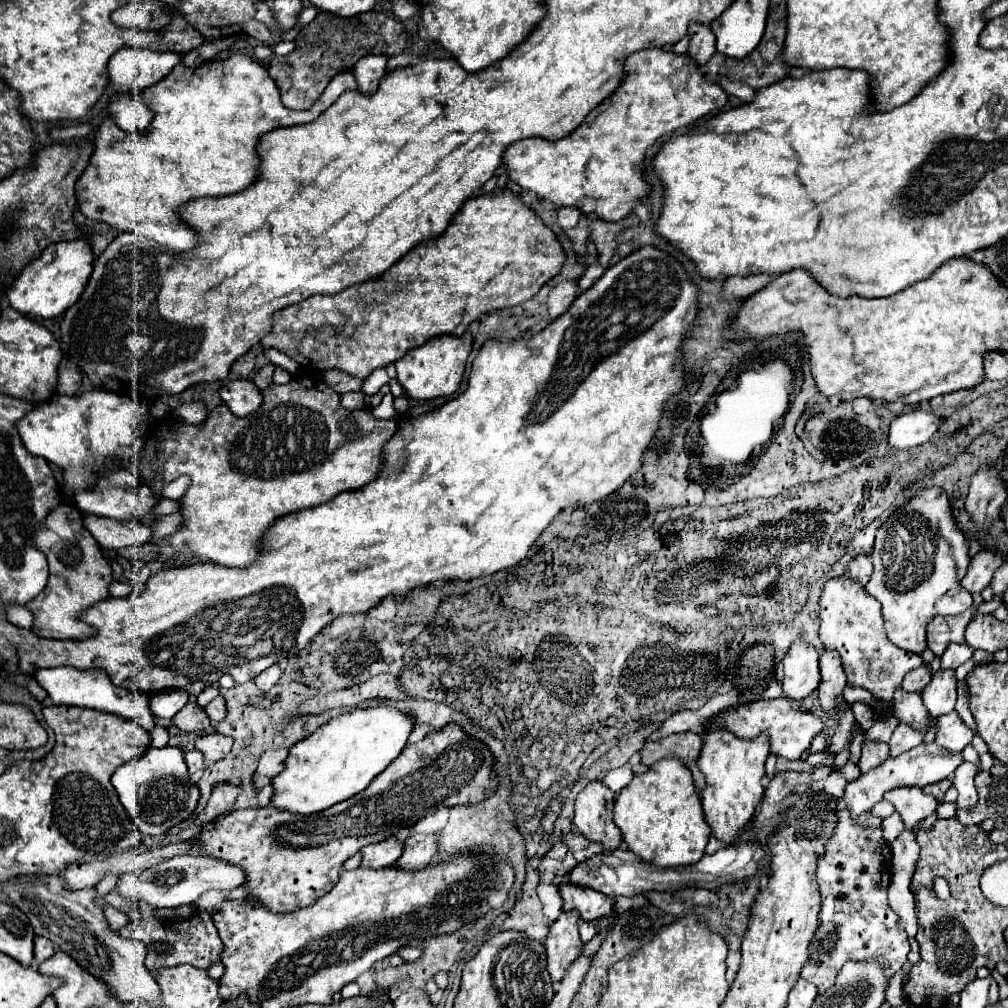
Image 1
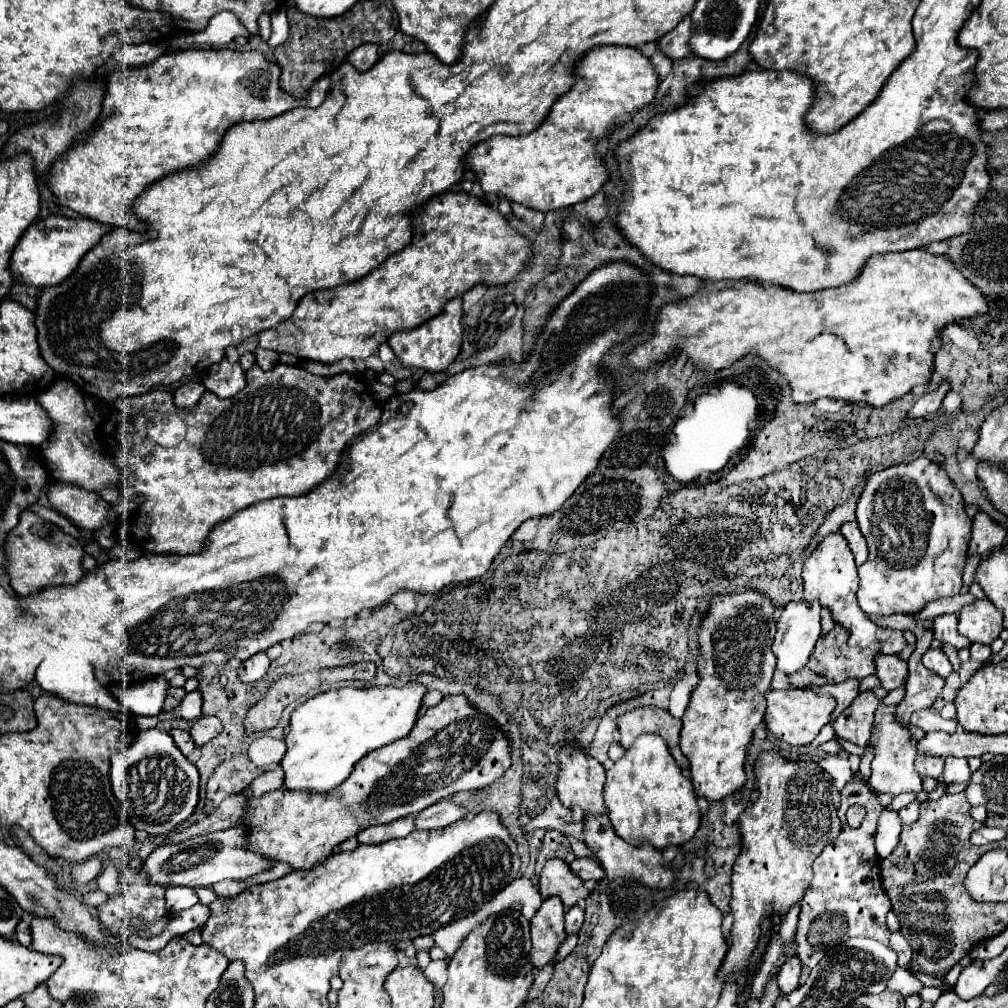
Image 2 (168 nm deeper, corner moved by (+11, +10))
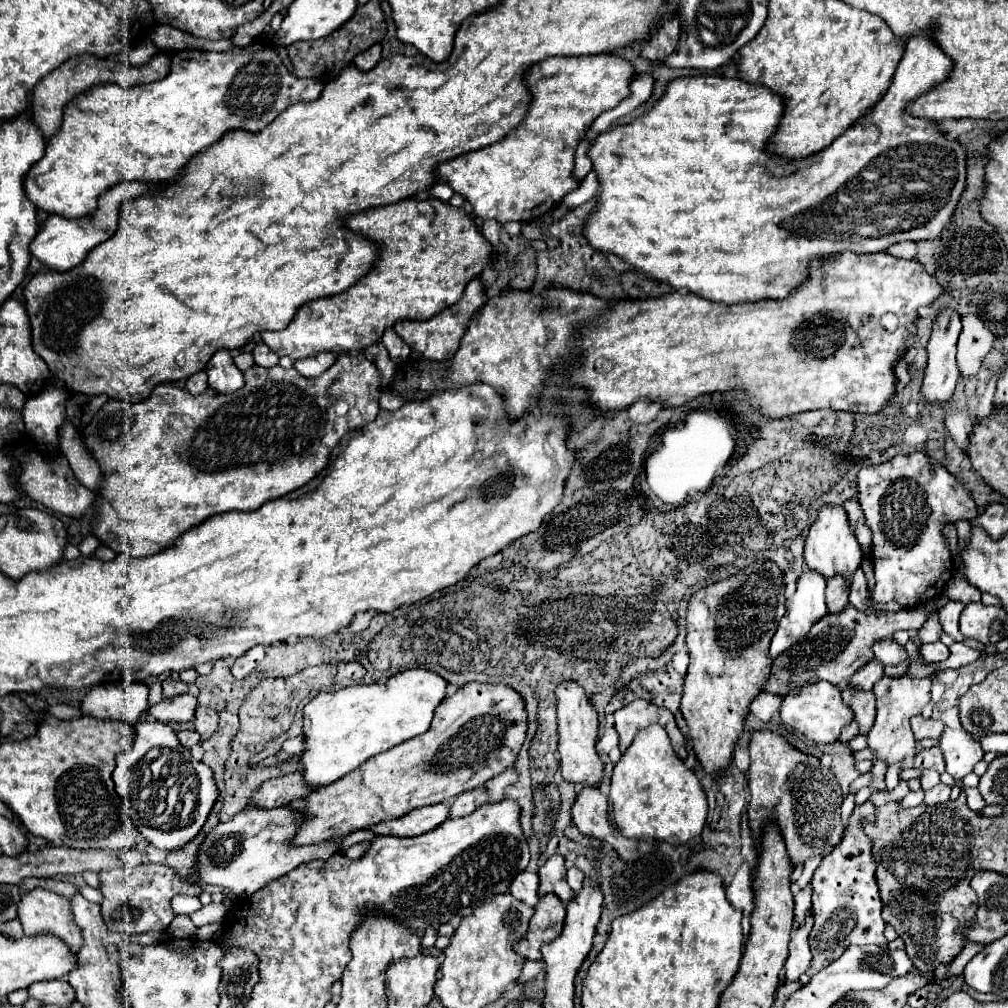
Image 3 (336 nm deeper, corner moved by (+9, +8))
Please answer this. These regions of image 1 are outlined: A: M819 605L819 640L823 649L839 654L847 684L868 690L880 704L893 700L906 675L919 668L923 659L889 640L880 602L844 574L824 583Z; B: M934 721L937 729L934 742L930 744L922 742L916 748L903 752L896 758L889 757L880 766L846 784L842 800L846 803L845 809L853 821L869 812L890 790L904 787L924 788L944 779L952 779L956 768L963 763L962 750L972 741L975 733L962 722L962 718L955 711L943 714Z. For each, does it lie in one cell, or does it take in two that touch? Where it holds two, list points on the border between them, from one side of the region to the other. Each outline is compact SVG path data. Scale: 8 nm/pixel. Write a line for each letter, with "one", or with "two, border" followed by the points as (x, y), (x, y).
A: one
B: two, border (933, 742), (953, 753), (960, 753)

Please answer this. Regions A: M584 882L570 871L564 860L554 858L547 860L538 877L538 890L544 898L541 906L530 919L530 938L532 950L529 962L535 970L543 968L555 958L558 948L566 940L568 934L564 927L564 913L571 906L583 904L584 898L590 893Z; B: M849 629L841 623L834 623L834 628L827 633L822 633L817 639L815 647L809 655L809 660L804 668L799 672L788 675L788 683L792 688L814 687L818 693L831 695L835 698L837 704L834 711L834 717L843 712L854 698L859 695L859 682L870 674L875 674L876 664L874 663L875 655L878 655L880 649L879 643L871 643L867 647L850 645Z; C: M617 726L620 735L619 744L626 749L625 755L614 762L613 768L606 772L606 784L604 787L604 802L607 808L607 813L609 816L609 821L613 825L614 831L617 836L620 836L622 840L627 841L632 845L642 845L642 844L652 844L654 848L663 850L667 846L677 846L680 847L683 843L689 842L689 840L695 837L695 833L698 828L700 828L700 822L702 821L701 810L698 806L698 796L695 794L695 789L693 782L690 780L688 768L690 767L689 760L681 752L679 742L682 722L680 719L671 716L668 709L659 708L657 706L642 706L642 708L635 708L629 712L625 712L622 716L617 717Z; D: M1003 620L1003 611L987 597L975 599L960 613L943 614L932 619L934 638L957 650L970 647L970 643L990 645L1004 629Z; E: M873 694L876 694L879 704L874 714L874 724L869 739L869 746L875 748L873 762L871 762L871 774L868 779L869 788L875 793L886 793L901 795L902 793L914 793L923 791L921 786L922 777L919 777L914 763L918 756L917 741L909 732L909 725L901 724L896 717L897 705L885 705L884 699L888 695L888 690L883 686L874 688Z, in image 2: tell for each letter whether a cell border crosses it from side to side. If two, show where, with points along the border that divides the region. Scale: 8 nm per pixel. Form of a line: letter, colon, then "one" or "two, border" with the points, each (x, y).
A: two, border (544, 899), (550, 895), (555, 895), (566, 908)
B: two, border (859, 681), (855, 678), (850, 678), (815, 688)
C: two, border (626, 749), (645, 732), (657, 734), (666, 743), (669, 753), (677, 765), (686, 773)
D: two, border (958, 613), (957, 630), (970, 642)
E: one

